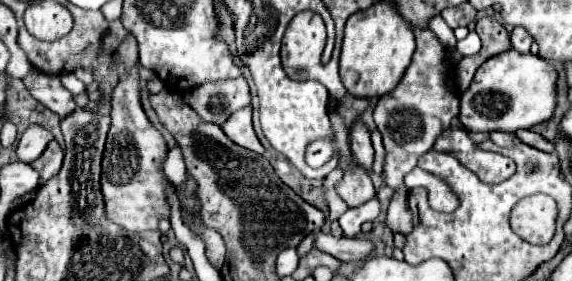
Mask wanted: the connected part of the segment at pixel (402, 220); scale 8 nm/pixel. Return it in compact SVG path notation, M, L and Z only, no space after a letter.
M414 29L416 33L416 51L410 67L406 69L402 81L394 87L394 91L380 97L380 105L376 105L373 119L377 129L382 133L386 159L382 179L388 187L394 189L392 195L392 211L388 211L386 223L392 231L410 233L412 231L412 213L408 207L408 189L404 185L404 175L416 167L418 159L432 149L436 137L452 123L458 115L458 95L446 89L446 73L452 69L448 61L446 49L438 43L434 33L428 29Z

